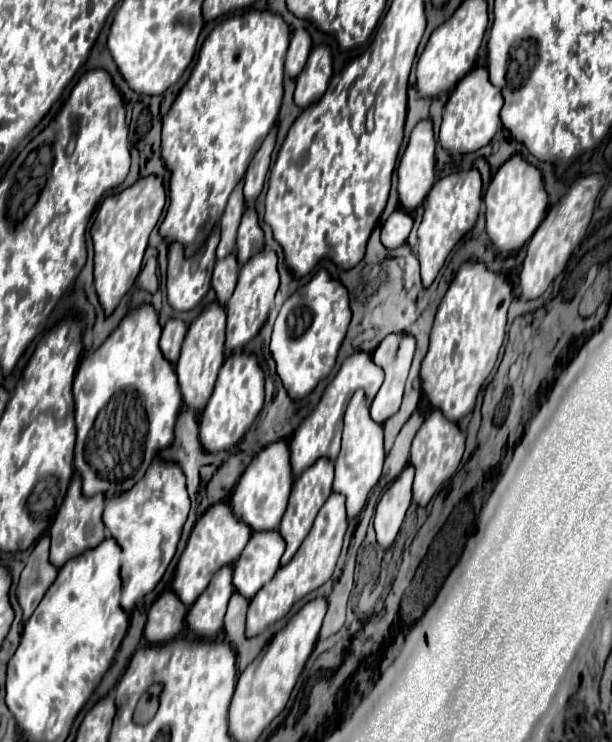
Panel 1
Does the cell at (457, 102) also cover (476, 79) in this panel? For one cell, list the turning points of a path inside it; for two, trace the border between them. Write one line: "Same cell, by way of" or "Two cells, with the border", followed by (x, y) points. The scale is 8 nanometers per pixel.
Same cell, by way of (466, 92)

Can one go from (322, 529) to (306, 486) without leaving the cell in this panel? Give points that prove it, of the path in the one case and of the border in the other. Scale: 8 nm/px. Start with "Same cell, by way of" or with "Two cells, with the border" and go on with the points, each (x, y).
Two cells, with the border (281, 565), (287, 565), (296, 554), (302, 541), (310, 532), (318, 511), (324, 506), (326, 499), (328, 499), (333, 491)

